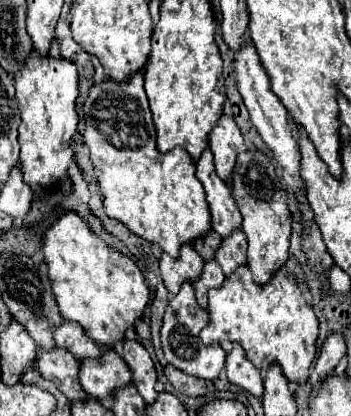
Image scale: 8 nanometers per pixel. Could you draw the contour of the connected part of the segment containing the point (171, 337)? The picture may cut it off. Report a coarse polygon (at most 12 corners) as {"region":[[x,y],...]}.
{"region":[[182,285],[168,303],[162,349],[178,371],[218,379],[226,351],[198,333],[208,311]]}

